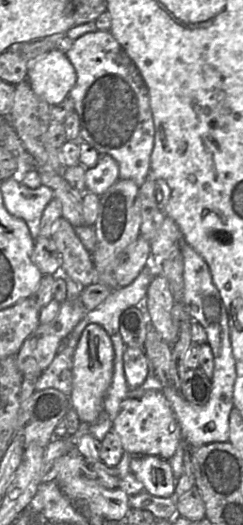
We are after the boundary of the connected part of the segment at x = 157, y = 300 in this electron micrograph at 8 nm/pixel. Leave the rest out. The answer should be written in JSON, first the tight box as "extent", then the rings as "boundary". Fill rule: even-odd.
{"extent":[144,274,178,348],"boundary":[[[161,274],[153,276],[144,303],[152,326],[163,341],[172,348],[177,341],[178,330],[172,319],[172,308],[175,302],[165,276]]]}

